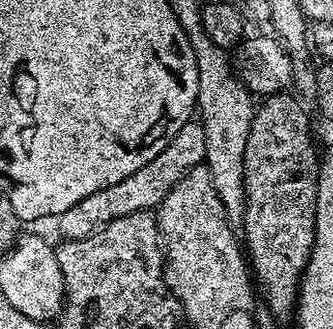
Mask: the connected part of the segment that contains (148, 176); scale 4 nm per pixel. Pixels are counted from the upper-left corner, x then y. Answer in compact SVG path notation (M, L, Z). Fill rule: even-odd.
M192 118L185 126L181 126L181 130L177 130L169 146L165 146L165 150L161 150L161 154L157 154L153 162L145 162L145 166L129 174L129 178L121 178L121 182L116 182L113 186L105 186L105 190L97 190L97 194L89 194L89 198L81 198L77 206L69 206L69 210L62 212L57 218L60 237L63 240L89 238L94 232L100 232L106 224L125 214L158 209L165 194L169 194L169 190L177 186L180 178L189 170L200 167L206 159L205 130L198 119Z

